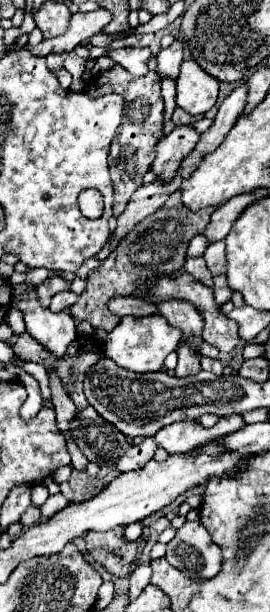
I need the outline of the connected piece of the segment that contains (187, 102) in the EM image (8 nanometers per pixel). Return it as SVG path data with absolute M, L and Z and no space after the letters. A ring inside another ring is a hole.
M194 60L182 62L176 86L178 86L176 96L178 106L190 114L204 114L218 100L220 82L210 74L206 74Z

